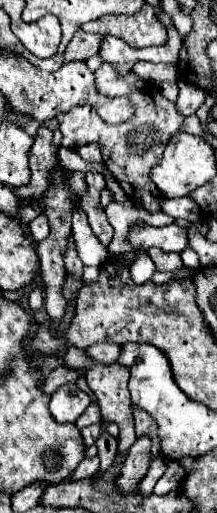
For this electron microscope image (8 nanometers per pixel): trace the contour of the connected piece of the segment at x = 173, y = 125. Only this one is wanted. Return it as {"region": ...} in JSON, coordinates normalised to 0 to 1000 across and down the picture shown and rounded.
{"region":[[[475,123],[456,138],[438,138],[438,170],[465,185],[576,185],[622,205],[622,220],[594,236],[548,244],[493,244],[456,232],[438,220],[438,209],[382,205],[336,209],[318,220],[272,220],[272,255],[290,259],[290,287],[373,287],[392,279],[465,279],[475,283],[475,318],[484,326],[530,341],[576,380],[622,392],[631,400],[659,400],[687,415],[742,411],[733,368],[714,368],[714,357],[696,353],[696,329],[714,318],[742,314],[751,290],[770,287],[770,275],[825,255],[825,244],[843,236],[843,224],[816,220],[806,201],[760,193],[733,181],[733,170],[705,162],[677,162],[641,154],[613,138],[576,150],[539,150],[530,135],[502,123]]]}

